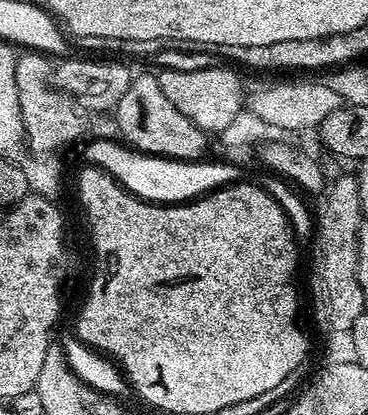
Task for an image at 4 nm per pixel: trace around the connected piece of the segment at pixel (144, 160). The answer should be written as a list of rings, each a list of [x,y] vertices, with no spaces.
[[[99,139],[84,149],[86,162],[107,172],[121,187],[126,187],[132,195],[160,205],[174,205],[200,198],[218,188],[228,186],[240,178],[239,167],[226,161],[180,161],[158,155],[148,155],[132,149],[122,142],[110,143]]]

